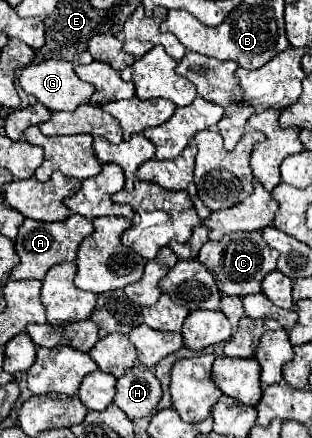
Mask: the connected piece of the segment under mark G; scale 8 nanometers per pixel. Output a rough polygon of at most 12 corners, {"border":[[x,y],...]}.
{"border":[[68,61],[22,69],[20,87],[54,111],[86,105],[94,87]]}

